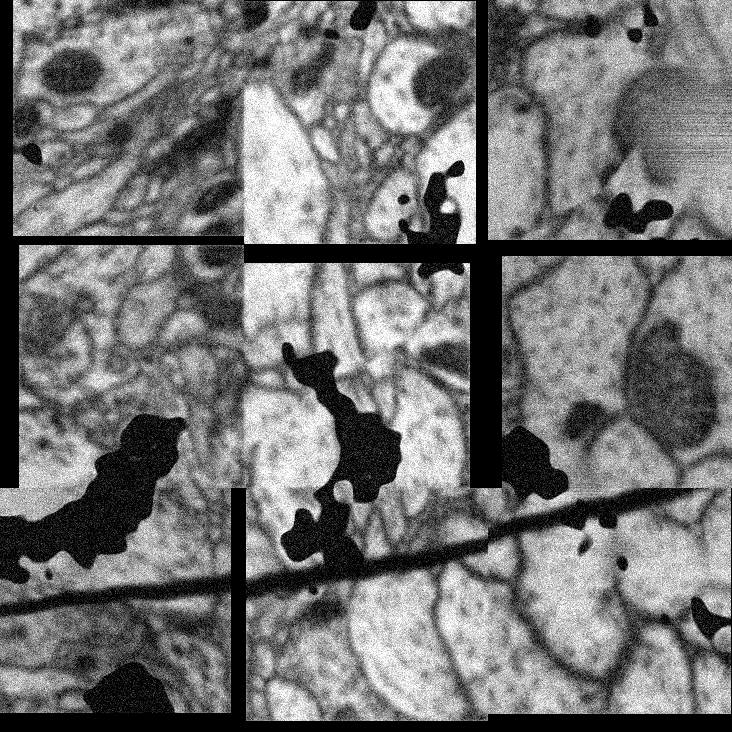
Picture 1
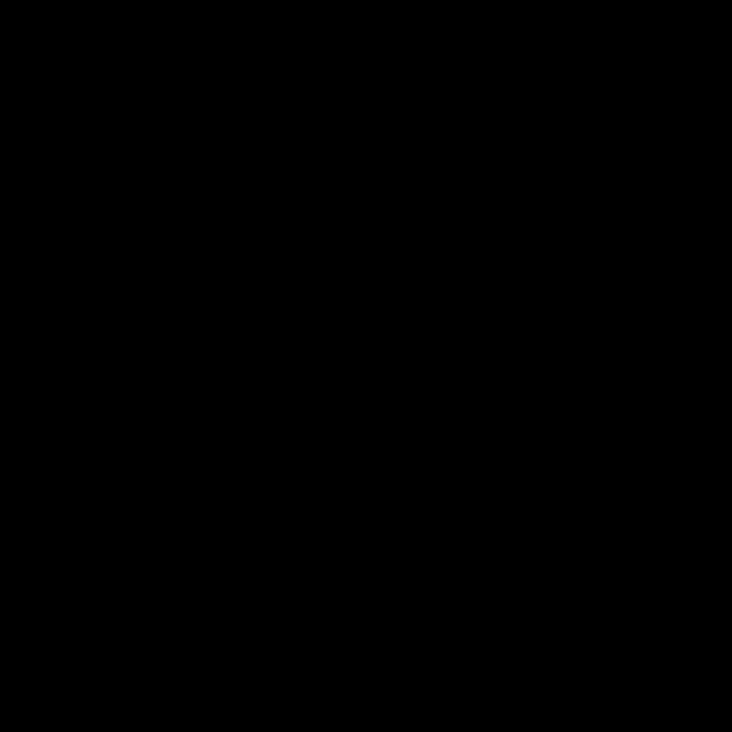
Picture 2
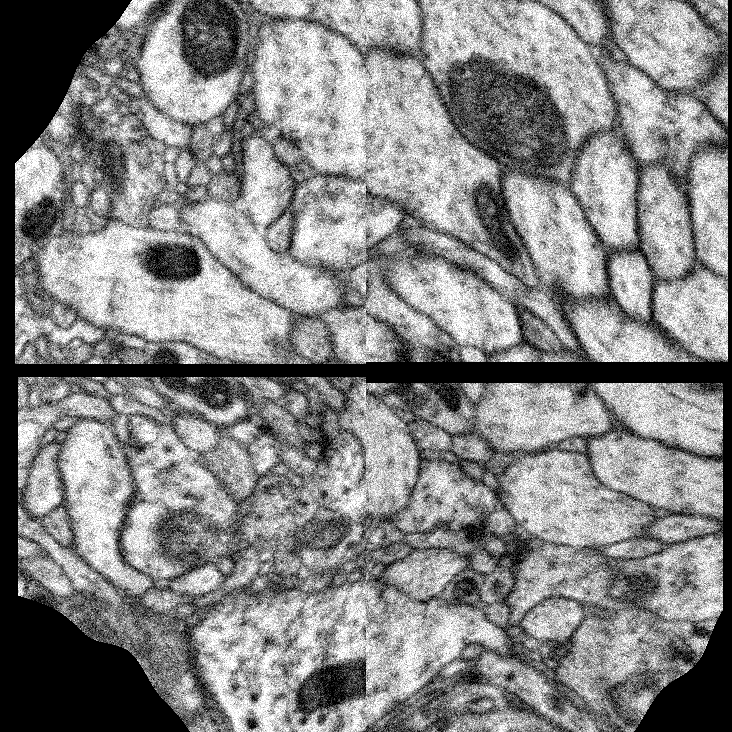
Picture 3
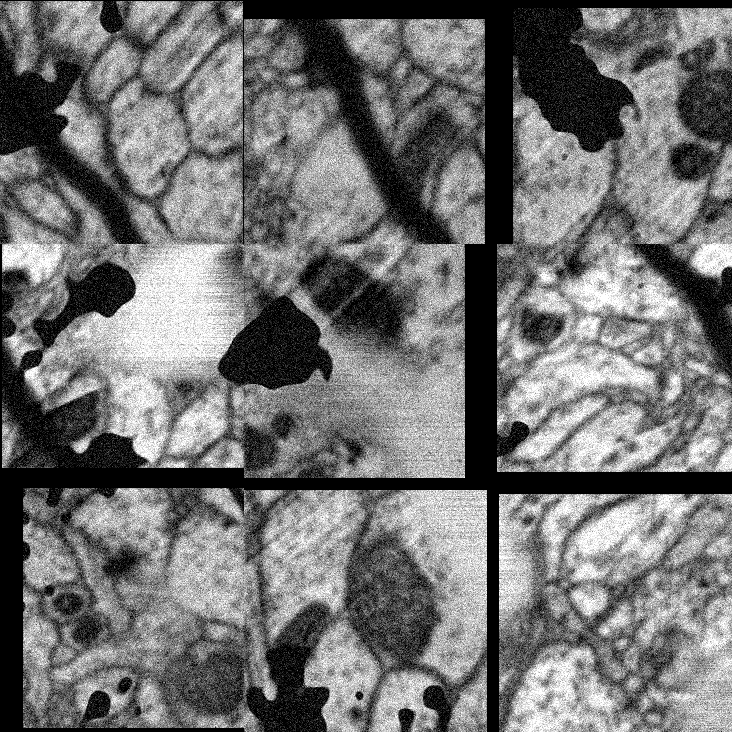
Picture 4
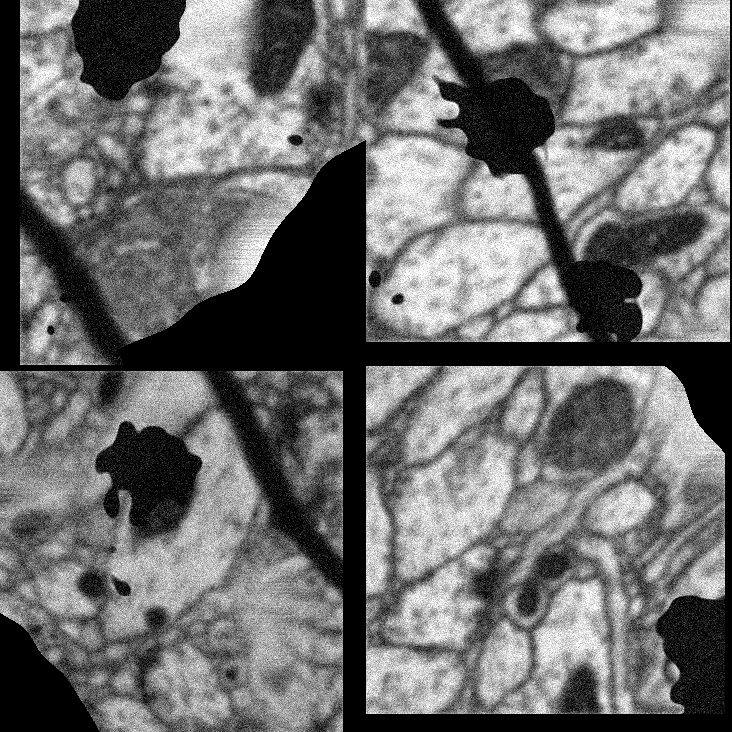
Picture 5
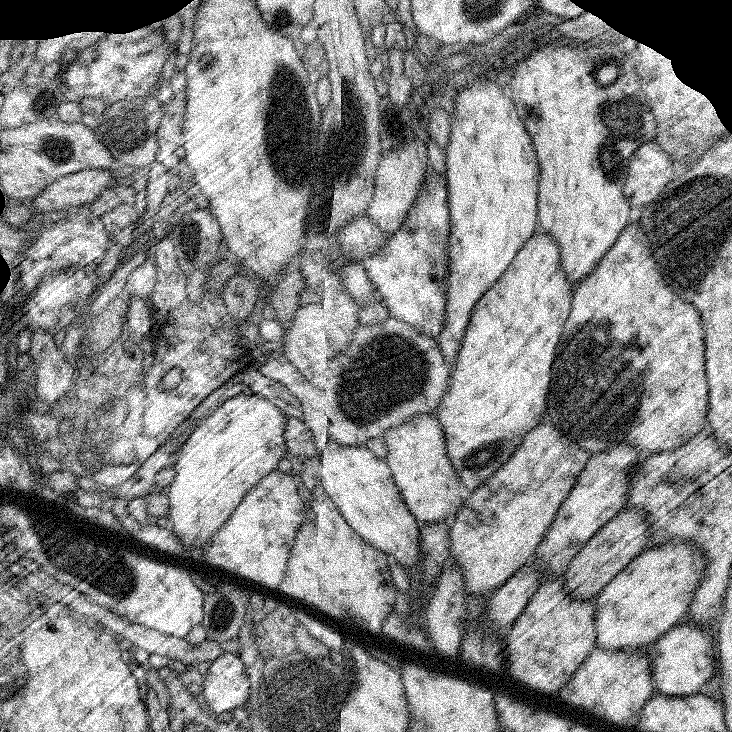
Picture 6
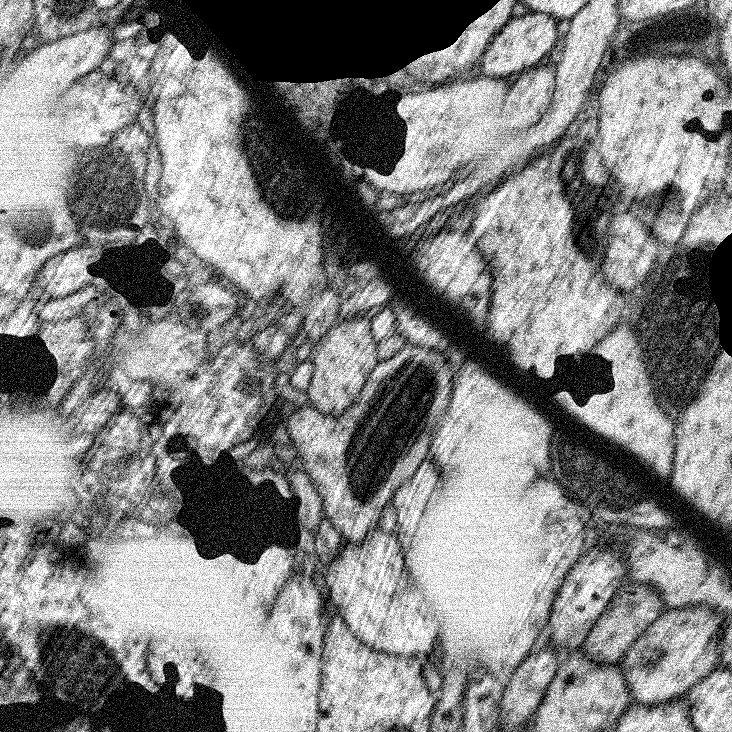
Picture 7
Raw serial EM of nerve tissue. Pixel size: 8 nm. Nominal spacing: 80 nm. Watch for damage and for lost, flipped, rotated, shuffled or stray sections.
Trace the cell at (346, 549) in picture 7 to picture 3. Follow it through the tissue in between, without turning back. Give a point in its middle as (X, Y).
(530, 414)

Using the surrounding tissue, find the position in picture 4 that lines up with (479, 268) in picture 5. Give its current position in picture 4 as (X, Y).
(557, 200)

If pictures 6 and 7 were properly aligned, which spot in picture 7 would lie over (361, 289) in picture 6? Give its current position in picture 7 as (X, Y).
(383, 334)

